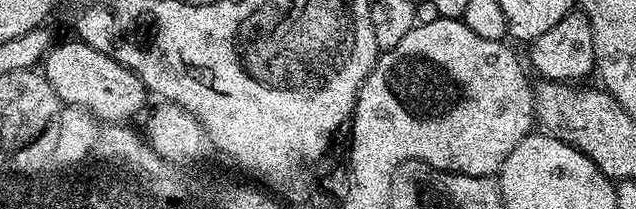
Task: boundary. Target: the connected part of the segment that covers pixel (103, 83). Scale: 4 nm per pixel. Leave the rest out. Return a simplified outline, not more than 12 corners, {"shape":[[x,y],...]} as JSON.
{"shape":[[71,38],[42,73],[65,105],[128,122],[146,89],[126,66]]}

